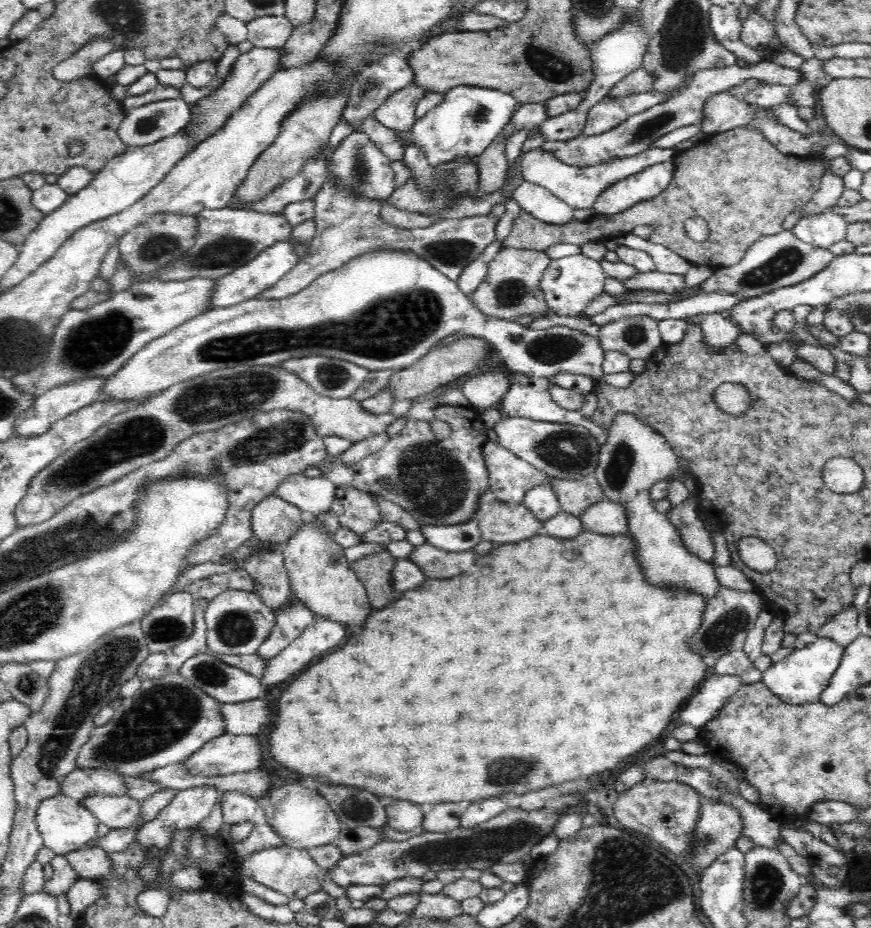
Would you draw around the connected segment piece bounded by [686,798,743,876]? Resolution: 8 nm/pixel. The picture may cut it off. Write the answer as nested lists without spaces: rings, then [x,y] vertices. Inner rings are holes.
[[[703,798],[699,820],[694,828],[694,850],[686,857],[702,876],[705,868],[717,856],[734,847],[736,838],[742,835],[742,819],[736,808],[714,804]]]

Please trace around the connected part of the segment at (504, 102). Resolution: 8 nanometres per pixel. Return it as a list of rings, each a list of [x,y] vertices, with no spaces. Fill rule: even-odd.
[[[468,85],[450,88],[433,110],[415,120],[410,130],[412,142],[421,147],[430,164],[447,163],[464,156],[479,156],[506,127],[515,107],[519,107],[519,102],[500,90]]]

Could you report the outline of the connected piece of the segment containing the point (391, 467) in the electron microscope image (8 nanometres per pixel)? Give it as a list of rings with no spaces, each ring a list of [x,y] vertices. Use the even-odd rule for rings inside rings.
[[[437,407],[435,418],[454,427],[454,434],[442,440],[428,430],[428,422],[408,422],[400,435],[389,438],[378,452],[365,456],[353,465],[340,461],[320,465],[324,477],[338,487],[354,487],[400,505],[420,522],[421,526],[460,524],[477,510],[479,497],[489,488],[489,472],[483,457],[488,428],[482,417],[469,407]],[[387,480],[393,488],[386,491],[380,482]]]

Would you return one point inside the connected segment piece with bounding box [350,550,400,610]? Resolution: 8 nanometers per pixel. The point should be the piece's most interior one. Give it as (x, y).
(375, 570)

